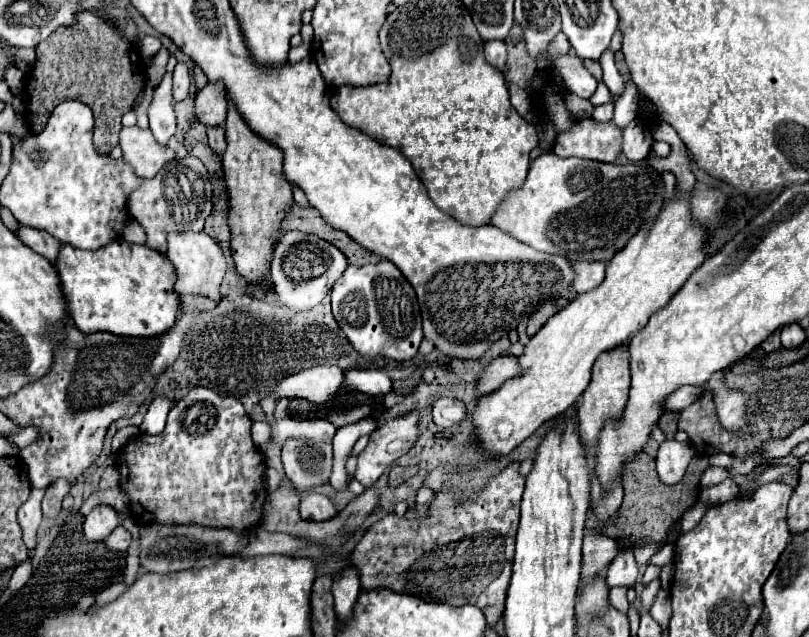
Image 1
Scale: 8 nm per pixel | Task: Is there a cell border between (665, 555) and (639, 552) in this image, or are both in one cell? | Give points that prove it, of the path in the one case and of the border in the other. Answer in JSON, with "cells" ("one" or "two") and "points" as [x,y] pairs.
{"cells":"two","points":[[649,563],[652,557],[661,549],[661,546],[664,545],[664,542]]}

